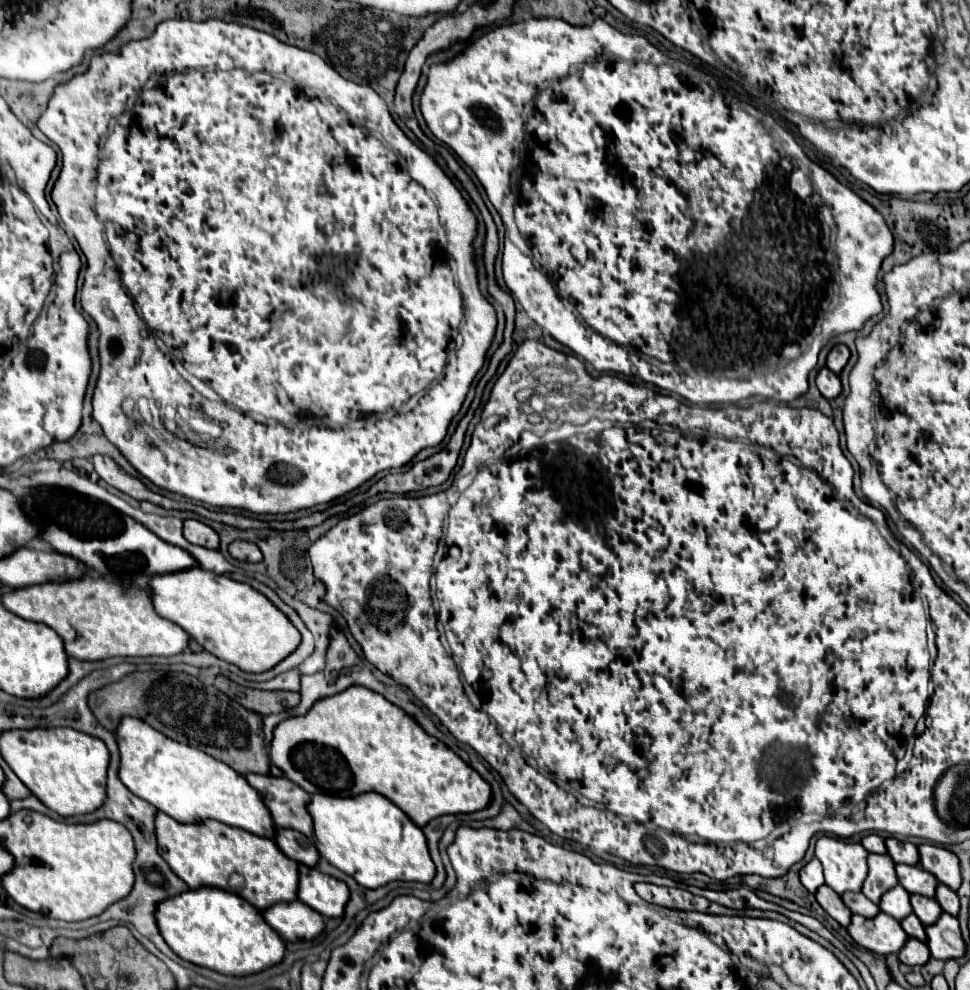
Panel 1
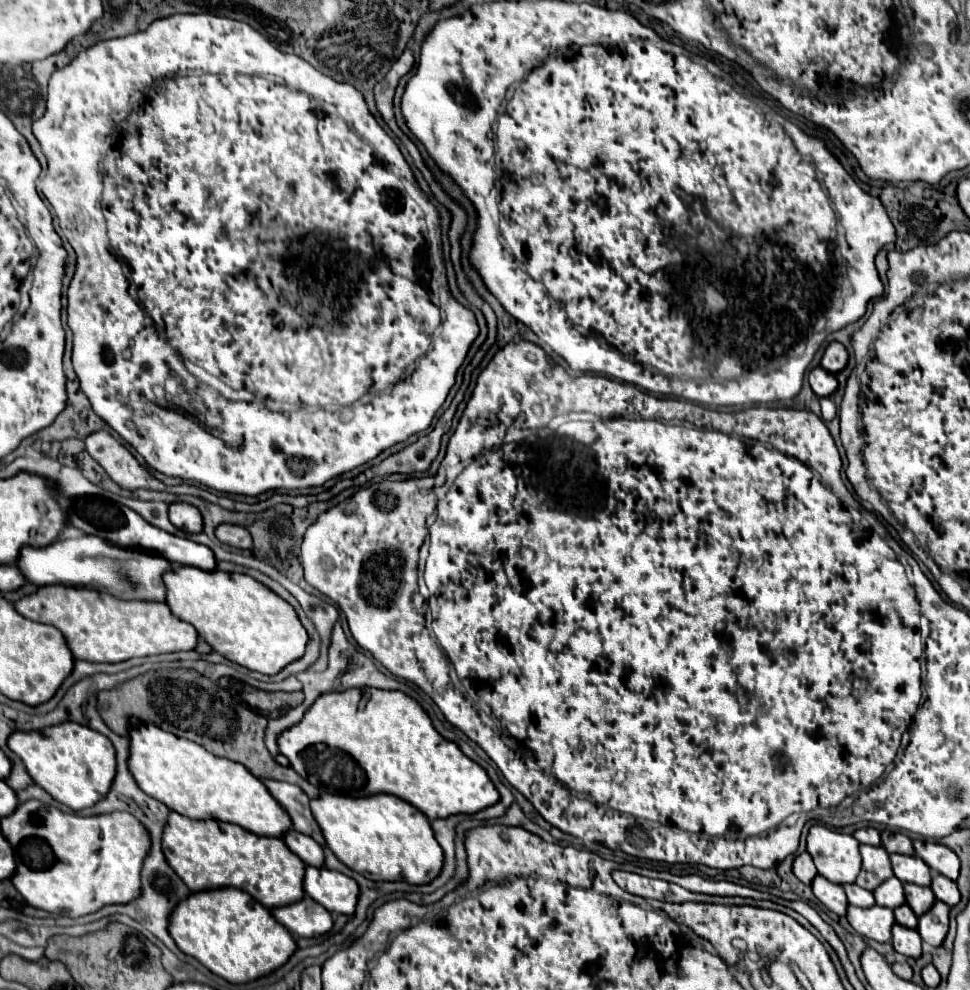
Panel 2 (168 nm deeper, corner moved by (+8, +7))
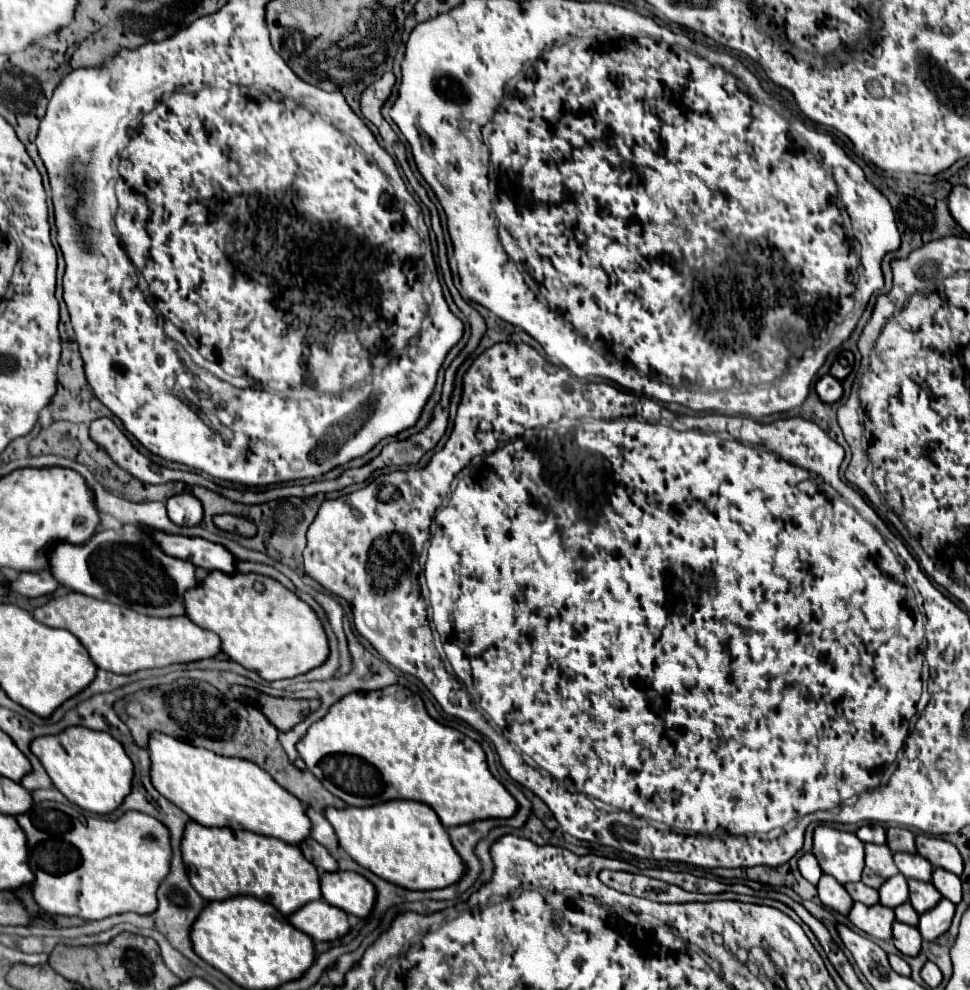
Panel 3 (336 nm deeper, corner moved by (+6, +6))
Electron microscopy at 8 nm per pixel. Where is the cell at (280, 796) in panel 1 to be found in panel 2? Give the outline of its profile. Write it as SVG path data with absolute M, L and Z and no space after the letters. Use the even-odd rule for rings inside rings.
M263 780L267 790L273 794L273 798L277 798L277 802L289 812L291 820L293 820L293 828L301 834L311 836L313 840L317 840L321 846L325 846L325 838L323 832L319 828L319 824L315 822L311 808L309 808L309 798L307 794L293 784L287 782L271 782L271 780Z

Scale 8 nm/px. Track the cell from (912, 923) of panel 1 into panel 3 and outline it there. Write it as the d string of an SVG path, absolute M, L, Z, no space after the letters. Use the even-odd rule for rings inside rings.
M909 901L895 907L895 915L897 915L897 921L901 921L901 923L913 925L913 927L917 927L917 923L919 923L919 913L915 913L915 909L911 907Z

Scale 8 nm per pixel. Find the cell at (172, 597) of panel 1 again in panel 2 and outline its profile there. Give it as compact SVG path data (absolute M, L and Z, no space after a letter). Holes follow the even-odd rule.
M177 566L163 576L167 604L177 618L193 624L199 636L225 658L261 674L277 674L305 654L309 634L295 608L273 590L247 574L205 572L195 566Z

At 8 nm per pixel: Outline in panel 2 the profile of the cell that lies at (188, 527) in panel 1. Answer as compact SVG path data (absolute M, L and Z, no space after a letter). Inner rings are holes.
M175 502L169 504L169 520L173 526L185 530L185 532L201 532L203 530L203 520L201 512L185 502Z

